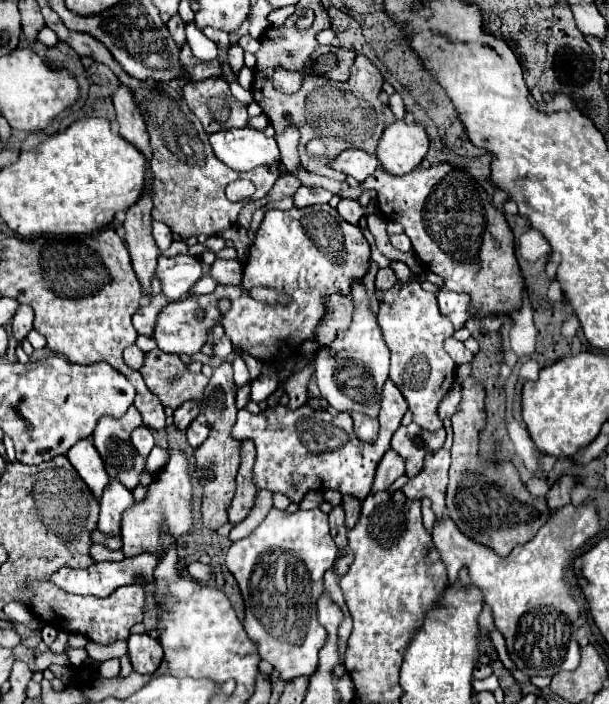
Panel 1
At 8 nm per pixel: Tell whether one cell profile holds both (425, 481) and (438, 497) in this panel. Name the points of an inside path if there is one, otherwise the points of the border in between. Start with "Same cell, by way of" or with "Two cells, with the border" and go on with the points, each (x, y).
Same cell, by way of (431, 489)

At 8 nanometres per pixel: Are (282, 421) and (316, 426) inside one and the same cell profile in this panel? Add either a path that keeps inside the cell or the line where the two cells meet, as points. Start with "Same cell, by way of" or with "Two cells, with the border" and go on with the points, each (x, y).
Same cell, by way of (300, 417)

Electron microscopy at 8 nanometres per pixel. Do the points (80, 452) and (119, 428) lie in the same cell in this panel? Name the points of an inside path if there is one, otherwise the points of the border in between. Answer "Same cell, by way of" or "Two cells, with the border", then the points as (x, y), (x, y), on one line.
Two cells, with the border (92, 438), (99, 455), (101, 455), (101, 459), (104, 461), (105, 469), (110, 478)

